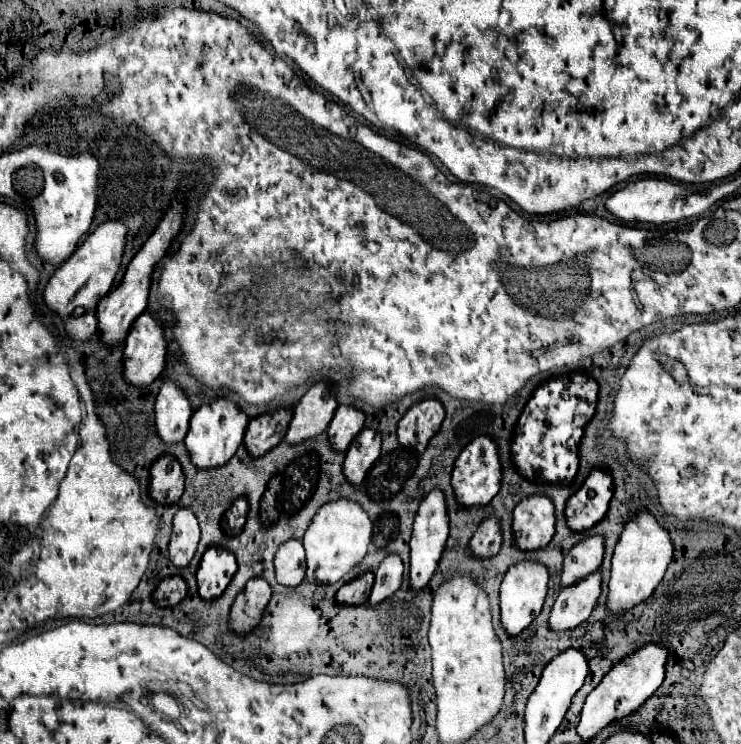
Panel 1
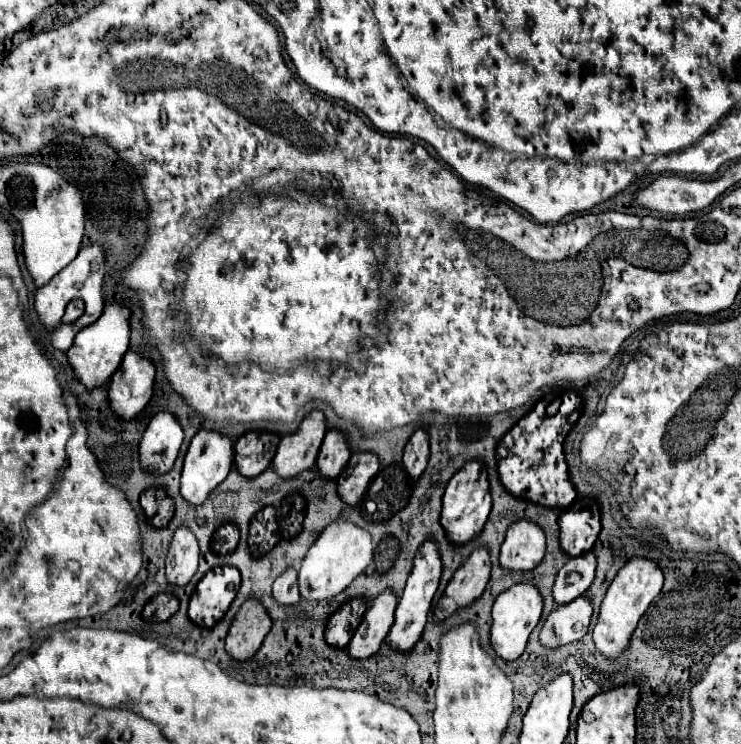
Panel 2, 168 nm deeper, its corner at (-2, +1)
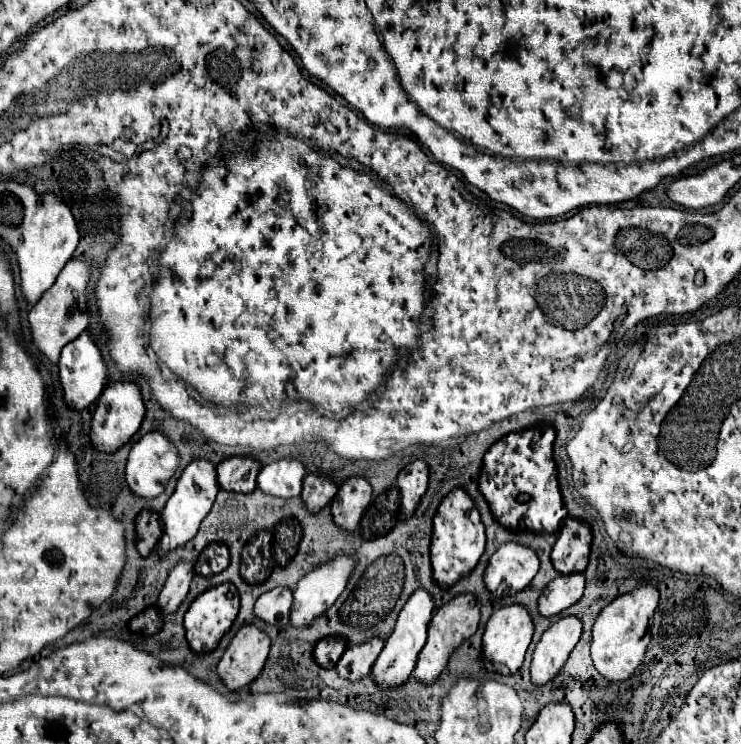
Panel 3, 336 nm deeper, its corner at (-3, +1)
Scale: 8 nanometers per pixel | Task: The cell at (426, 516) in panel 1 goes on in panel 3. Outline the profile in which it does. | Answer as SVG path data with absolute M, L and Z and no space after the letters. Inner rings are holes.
M422 589L414 591L414 595L406 601L404 609L398 615L398 623L396 623L394 633L384 643L384 649L378 655L378 659L370 671L370 677L374 679L374 683L378 687L396 689L396 687L402 687L410 679L412 669L418 661L418 653L422 651L422 647L426 643L426 629L428 629L428 623L432 619L432 611L434 611L434 603L432 603L430 595L426 595L426 591L422 591Z

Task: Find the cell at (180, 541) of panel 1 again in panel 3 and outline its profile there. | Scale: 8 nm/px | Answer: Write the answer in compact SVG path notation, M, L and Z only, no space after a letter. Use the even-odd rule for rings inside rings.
M188 561L178 563L172 571L170 577L156 601L156 607L162 611L162 615L172 615L176 613L176 609L180 607L180 603L184 601L190 581L194 577L194 565Z

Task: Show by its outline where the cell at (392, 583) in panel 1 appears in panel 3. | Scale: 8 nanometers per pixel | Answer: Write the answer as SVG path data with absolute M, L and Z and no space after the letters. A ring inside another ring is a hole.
M372 639L368 643L346 649L336 665L338 675L342 675L342 679L350 679L350 681L364 679L372 671L376 655L382 651L382 647L384 647L382 639Z

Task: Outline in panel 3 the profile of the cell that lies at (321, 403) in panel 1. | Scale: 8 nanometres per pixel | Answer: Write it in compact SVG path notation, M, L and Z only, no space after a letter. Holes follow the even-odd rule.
M282 459L264 465L258 473L256 485L266 495L290 499L300 495L304 475L306 471L298 459Z

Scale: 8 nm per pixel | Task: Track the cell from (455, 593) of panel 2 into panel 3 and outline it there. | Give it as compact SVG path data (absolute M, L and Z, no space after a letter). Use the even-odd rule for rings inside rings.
M460 595L456 599L452 599L450 603L442 605L436 615L432 617L430 621L430 627L428 627L428 641L418 657L418 663L414 667L414 673L412 677L418 679L420 683L424 685L430 685L438 679L438 675L446 669L448 665L448 659L452 657L452 653L466 641L470 639L476 629L478 629L478 621L480 621L480 603L474 599L474 595Z

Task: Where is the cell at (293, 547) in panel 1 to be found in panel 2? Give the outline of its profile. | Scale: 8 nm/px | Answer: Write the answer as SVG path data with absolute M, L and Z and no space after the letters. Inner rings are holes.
M285 569L273 583L273 595L281 605L293 605L301 599L299 595L299 587L297 587L297 571L293 569Z

